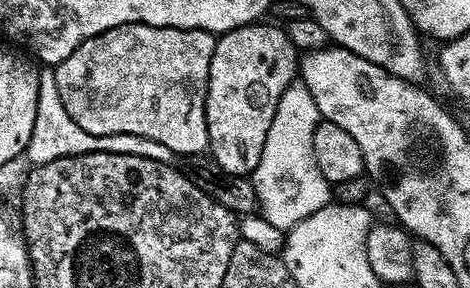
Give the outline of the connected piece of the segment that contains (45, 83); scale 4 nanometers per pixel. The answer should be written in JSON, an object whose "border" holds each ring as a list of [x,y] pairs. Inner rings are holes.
{"border":[[[45,67],[38,72],[37,77],[37,101],[36,101],[36,115],[35,124],[32,127],[31,137],[28,139],[28,147],[25,152],[26,159],[28,158],[30,164],[42,165],[45,162],[50,162],[53,159],[63,157],[70,157],[75,154],[87,154],[94,152],[107,152],[113,154],[129,154],[139,155],[141,158],[149,158],[152,161],[157,161],[161,165],[173,165],[176,162],[177,154],[171,151],[169,147],[163,143],[156,143],[155,140],[145,139],[137,135],[113,135],[113,136],[93,136],[89,132],[83,131],[78,124],[69,116],[66,108],[63,107],[62,100],[59,99],[58,88],[55,87],[54,68]]]}

